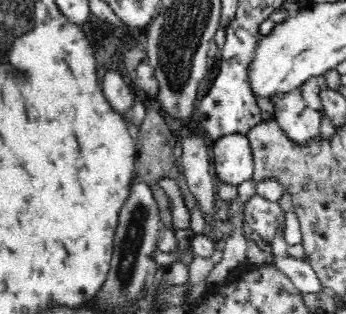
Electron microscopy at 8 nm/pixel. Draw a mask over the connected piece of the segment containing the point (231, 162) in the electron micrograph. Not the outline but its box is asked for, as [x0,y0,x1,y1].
[214,134,254,186]

